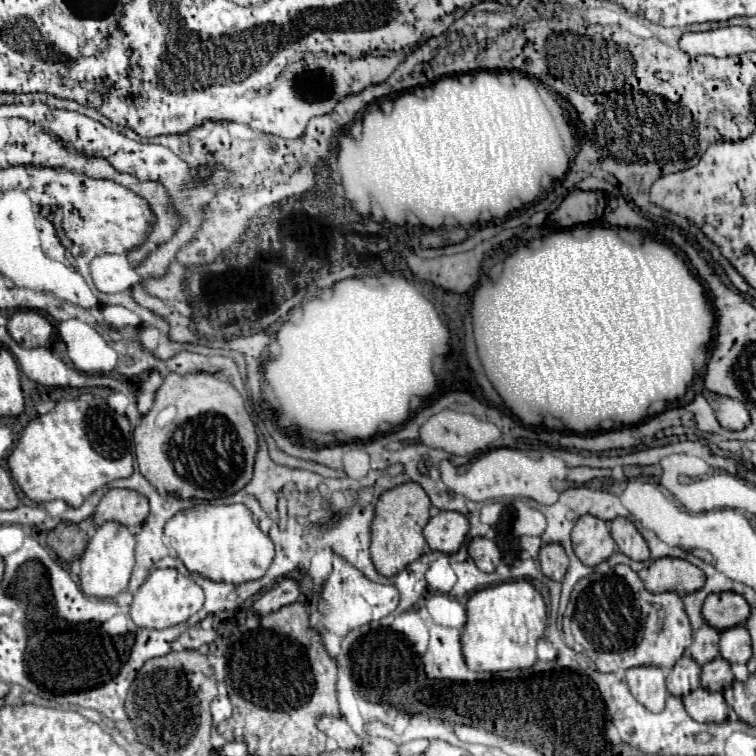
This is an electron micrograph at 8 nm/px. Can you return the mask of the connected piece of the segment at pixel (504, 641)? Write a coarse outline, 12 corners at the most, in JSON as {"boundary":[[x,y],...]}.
{"boundary":[[528,580],[474,592],[462,648],[478,672],[536,662],[548,614]]}

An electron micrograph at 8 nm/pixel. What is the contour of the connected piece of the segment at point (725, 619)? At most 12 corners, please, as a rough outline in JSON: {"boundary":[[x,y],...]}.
{"boundary":[[736,592],[710,594],[702,616],[722,630],[742,624],[750,606]]}

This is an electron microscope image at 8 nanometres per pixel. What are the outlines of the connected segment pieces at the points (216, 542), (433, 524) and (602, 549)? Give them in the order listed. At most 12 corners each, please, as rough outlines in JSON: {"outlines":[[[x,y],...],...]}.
{"outlines":[[[202,502],[164,526],[190,572],[242,584],[272,540],[244,504]],[[460,512],[430,518],[424,538],[432,550],[454,554],[468,534]],[[580,516],[572,546],[586,566],[612,556],[616,544],[604,520]]]}

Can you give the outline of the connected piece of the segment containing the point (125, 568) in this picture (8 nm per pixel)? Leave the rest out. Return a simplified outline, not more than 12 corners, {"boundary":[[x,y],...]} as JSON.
{"boundary":[[98,526],[80,558],[82,592],[112,598],[128,586],[136,538]]}

